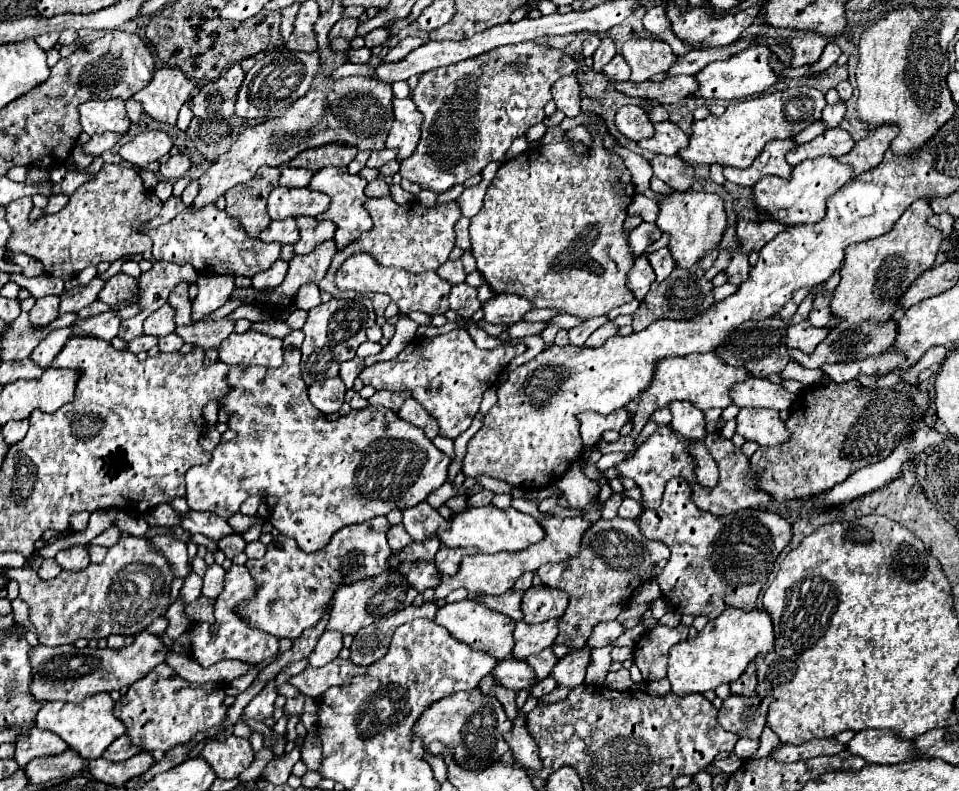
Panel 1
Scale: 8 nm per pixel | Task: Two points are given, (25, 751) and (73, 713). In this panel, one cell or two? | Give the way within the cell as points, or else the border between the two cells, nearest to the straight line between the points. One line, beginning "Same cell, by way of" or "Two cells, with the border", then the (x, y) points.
Two cells, with the border (35, 727), (41, 730), (54, 732), (55, 734), (57, 734), (57, 736), (59, 736), (59, 738), (62, 738), (69, 745), (70, 749)

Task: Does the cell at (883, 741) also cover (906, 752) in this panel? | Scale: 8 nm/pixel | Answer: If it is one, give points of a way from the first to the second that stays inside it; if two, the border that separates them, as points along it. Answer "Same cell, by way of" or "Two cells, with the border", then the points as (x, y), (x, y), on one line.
Same cell, by way of (894, 750)

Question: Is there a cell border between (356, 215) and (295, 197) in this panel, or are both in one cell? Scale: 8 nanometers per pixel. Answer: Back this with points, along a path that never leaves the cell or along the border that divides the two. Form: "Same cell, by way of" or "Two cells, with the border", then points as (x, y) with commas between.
Two cells, with the border (309, 187), (311, 190), (324, 192), (330, 198), (327, 210), (317, 217)

